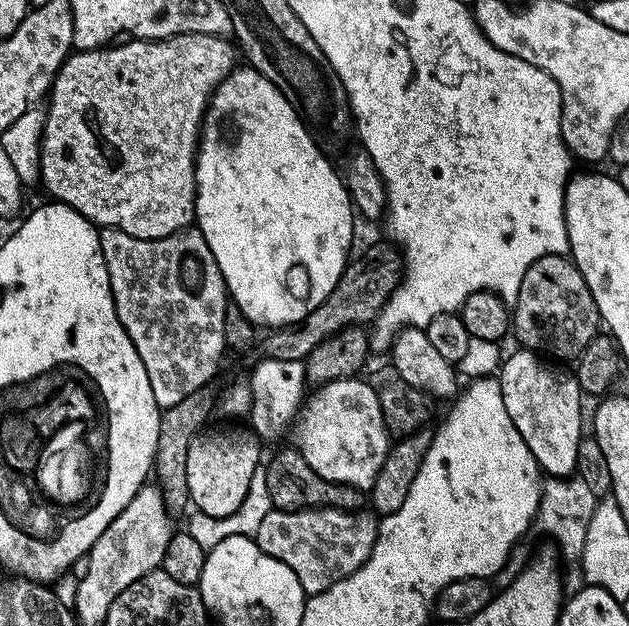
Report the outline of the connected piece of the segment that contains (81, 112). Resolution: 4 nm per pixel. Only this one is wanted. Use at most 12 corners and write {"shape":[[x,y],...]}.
{"shape":[[227,36],[75,50],[39,179],[103,228],[195,224]]}

